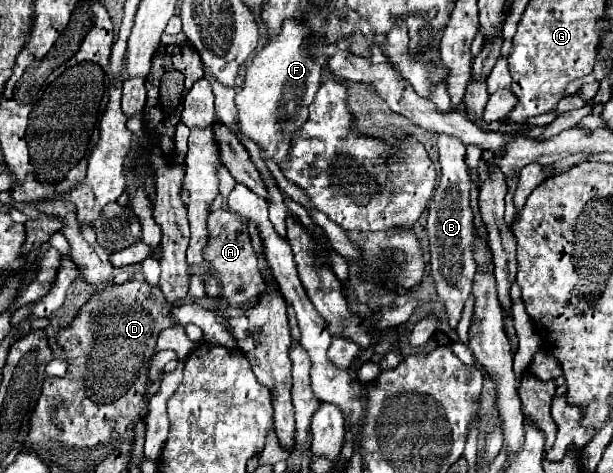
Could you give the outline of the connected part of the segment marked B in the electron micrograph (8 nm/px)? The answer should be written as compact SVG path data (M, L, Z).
M438 134L438 150L440 150L442 176L430 202L428 226L426 226L430 236L430 254L432 254L430 270L436 282L436 292L440 300L446 304L448 324L456 328L464 302L470 296L472 278L476 272L474 268L476 262L472 258L474 236L472 236L472 208L470 208L470 176L464 162L466 144L462 144L462 140L448 134Z

